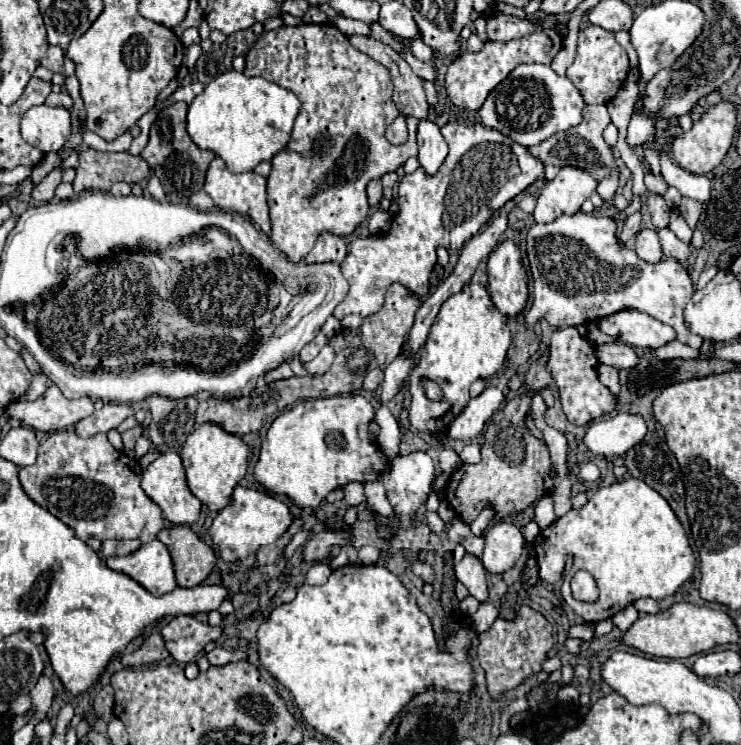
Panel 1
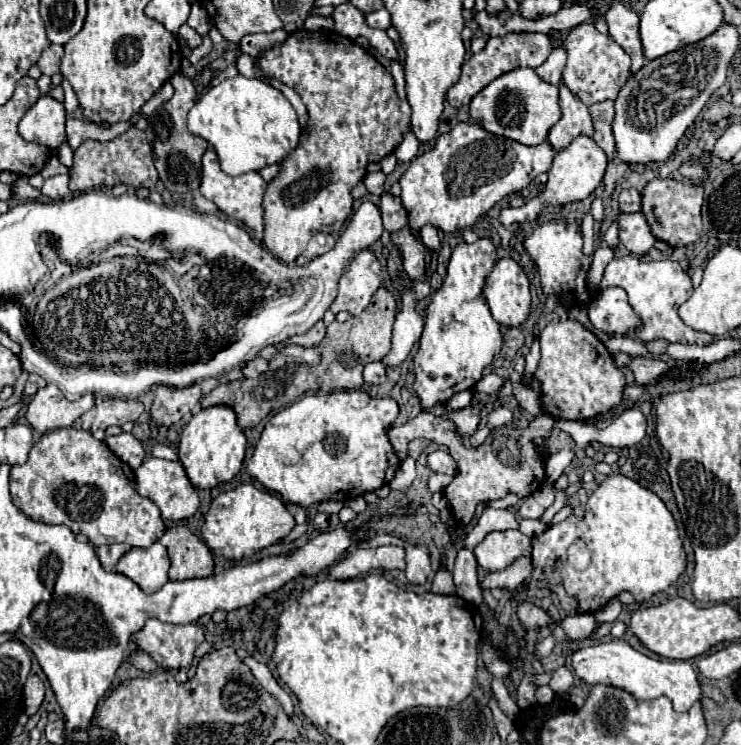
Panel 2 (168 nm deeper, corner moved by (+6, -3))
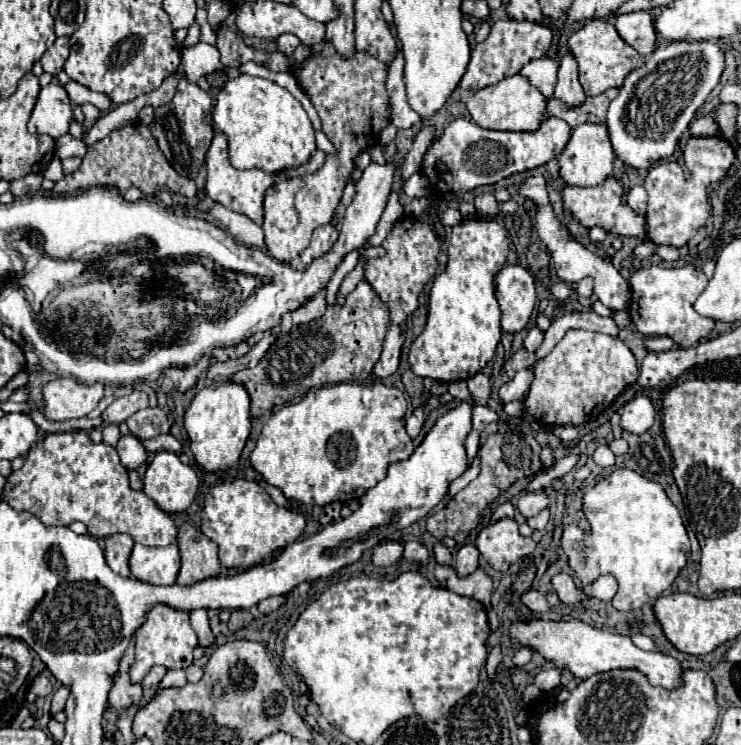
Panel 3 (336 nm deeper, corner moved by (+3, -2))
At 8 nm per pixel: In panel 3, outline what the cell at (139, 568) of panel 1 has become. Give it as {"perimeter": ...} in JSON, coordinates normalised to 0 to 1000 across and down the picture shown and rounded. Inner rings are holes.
{"perimeter":[[[181,730],[181,738],[175,744],[175,768],[181,776],[211,787],[232,787],[238,781],[240,765],[243,746],[238,730],[221,736]]]}

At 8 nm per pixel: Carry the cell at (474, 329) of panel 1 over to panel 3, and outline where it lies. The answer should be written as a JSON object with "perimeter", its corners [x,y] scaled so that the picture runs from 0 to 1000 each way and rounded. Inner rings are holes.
{"perimeter":[[[634,293],[610,306],[610,319],[605,330],[605,354],[602,362],[586,376],[578,405],[578,432],[572,446],[556,459],[551,472],[553,494],[567,507],[580,507],[586,513],[621,513],[645,502],[669,472],[675,459],[675,413],[667,397],[667,370],[680,357],[686,344],[686,319],[683,309],[667,295]]]}

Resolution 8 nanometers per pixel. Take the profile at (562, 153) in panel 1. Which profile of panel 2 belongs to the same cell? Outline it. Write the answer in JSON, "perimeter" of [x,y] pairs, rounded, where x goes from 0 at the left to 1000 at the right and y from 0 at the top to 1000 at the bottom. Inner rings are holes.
{"perimeter":[[[754,111],[754,144],[757,160],[741,176],[741,192],[754,203],[762,200],[779,181],[800,181],[798,154],[792,141],[784,138],[760,111]]]}

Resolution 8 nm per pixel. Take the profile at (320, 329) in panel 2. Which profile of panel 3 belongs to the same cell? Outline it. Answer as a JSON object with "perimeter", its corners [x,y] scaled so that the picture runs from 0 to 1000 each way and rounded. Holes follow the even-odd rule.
{"perimeter":[[[437,392],[424,397],[418,405],[413,405],[413,411],[402,413],[399,419],[394,419],[394,430],[397,430],[397,438],[410,438],[426,427],[432,427],[440,416],[440,403],[437,403]]]}

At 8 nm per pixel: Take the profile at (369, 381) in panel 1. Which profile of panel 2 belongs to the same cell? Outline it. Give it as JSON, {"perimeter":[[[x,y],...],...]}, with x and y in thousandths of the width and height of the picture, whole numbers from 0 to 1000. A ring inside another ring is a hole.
{"perimeter":[[[503,485],[498,490],[493,490],[493,498],[490,498],[490,506],[493,506],[493,514],[517,514],[520,511],[520,490],[517,485]]]}

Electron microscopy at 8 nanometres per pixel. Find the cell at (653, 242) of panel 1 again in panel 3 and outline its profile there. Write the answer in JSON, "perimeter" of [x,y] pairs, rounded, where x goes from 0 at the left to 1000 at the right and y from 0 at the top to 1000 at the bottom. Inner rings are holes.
{"perimeter":[[[826,236],[818,239],[818,244],[812,244],[807,250],[799,250],[799,252],[764,250],[758,268],[761,268],[761,282],[767,282],[791,306],[812,303],[812,306],[818,306],[821,311],[826,311],[831,317],[874,322],[872,293],[866,287],[856,285],[848,274],[839,271],[839,247],[837,247],[837,242],[829,242]]]}

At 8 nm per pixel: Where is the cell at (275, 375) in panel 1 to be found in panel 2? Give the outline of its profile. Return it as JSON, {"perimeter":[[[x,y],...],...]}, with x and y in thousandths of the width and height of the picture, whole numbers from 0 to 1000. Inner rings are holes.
{"perimeter":[[[344,479],[341,485],[336,485],[336,487],[331,487],[328,493],[325,493],[325,501],[331,503],[331,506],[350,506],[352,501],[358,501],[363,493],[360,493],[360,485],[355,482],[355,479]]]}

